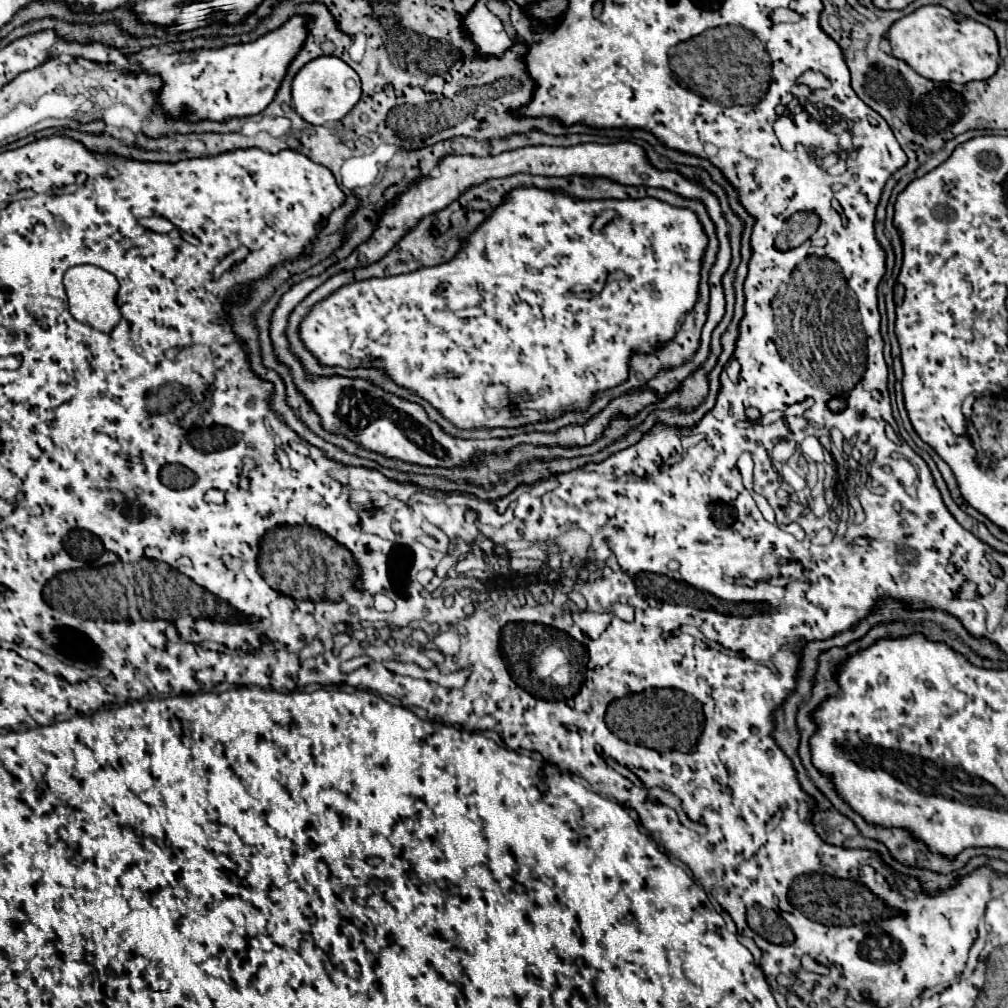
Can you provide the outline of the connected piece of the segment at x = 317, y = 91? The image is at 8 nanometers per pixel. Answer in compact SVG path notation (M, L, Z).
M323 55L309 61L293 81L293 107L308 123L315 126L341 121L361 99L361 79L343 59Z

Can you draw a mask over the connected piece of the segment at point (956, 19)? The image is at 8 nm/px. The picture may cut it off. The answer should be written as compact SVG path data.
M941 5L919 7L907 17L899 19L887 35L895 57L907 61L919 75L931 81L985 81L995 75L999 67L999 43L991 27L951 13Z

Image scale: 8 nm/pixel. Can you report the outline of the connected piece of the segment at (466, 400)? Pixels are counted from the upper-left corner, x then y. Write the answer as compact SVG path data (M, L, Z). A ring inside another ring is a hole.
M515 187L511 189L511 193L507 193L503 203L495 207L493 213L473 233L469 233L467 239L463 239L459 253L451 261L443 265L435 265L435 267L421 267L411 273L401 273L401 275L391 275L391 277L373 277L373 279L353 281L349 285L343 285L337 291L333 291L329 297L325 297L323 301L311 307L311 311L303 317L299 325L299 337L303 345L315 355L321 367L329 365L329 367L355 369L357 365L369 367L377 363L377 369L383 369L385 375L393 383L429 401L457 429L475 431L475 429L493 429L493 427L505 427L505 429L527 427L527 425L535 425L541 421L557 419L567 411L585 411L593 403L597 393L609 391L629 379L631 355L635 353L655 355L657 351L663 349L663 345L675 339L677 327L681 325L681 317L693 311L699 299L701 265L703 265L707 245L709 245L709 239L705 235L705 229L699 217L691 209L675 207L655 197L575 199L563 189ZM607 209L613 209L615 217L609 219L603 227L595 227L597 217ZM489 385L503 385L507 389L507 395L501 397L497 403L489 405L485 401L485 389Z

